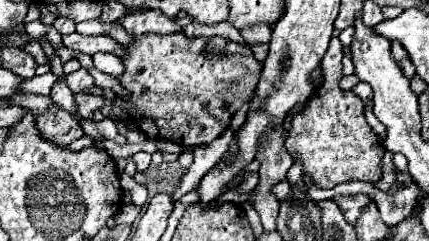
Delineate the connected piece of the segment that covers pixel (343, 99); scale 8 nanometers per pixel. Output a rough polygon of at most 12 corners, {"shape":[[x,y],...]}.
{"shape":[[343,45],[291,117],[287,151],[317,187],[381,179],[384,146],[339,89]]}

